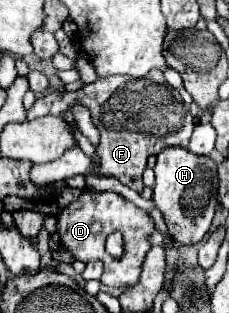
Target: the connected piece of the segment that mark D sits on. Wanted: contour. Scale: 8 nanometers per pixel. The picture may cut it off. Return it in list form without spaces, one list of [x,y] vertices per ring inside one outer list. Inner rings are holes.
[[[86,188],[76,202],[68,204],[62,212],[58,212],[56,232],[60,236],[60,244],[76,260],[80,260],[80,262],[102,260],[104,262],[102,284],[106,284],[106,286],[124,286],[124,284],[132,286],[138,282],[144,254],[150,250],[148,236],[154,232],[154,224],[150,224],[150,220],[146,220],[146,216],[142,216],[142,210],[138,206],[120,198],[116,192],[94,192],[94,190]],[[114,230],[120,230],[124,234],[124,256],[120,260],[114,260],[104,250],[104,240]]]

